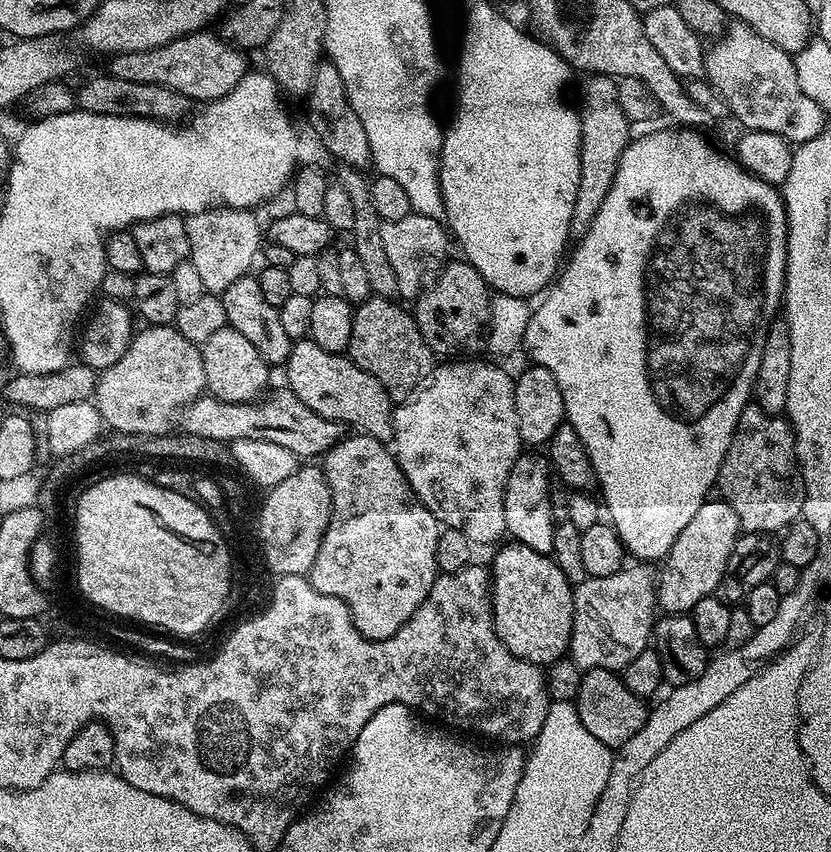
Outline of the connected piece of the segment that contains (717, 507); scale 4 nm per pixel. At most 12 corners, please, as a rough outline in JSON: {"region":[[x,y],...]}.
{"region":[[698,506],[659,565],[657,605],[688,614],[719,589],[742,529]]}

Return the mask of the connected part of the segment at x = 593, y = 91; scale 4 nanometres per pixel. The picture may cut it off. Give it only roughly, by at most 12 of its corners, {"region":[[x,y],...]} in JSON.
{"region":[[588,74],[578,103],[580,177],[584,236],[630,142],[616,80]]}

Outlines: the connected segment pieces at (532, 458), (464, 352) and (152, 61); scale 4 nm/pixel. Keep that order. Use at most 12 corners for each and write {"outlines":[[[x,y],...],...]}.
{"outlines":[[[528,450],[506,478],[507,535],[552,551],[547,455]],[[449,261],[416,325],[433,355],[479,352],[492,290],[476,267]],[[210,33],[130,50],[107,75],[178,90],[222,98],[250,65]]]}

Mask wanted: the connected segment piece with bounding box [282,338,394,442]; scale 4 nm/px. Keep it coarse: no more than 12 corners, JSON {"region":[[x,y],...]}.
{"region":[[297,339],[282,371],[314,414],[391,441],[392,397],[347,355]]}

